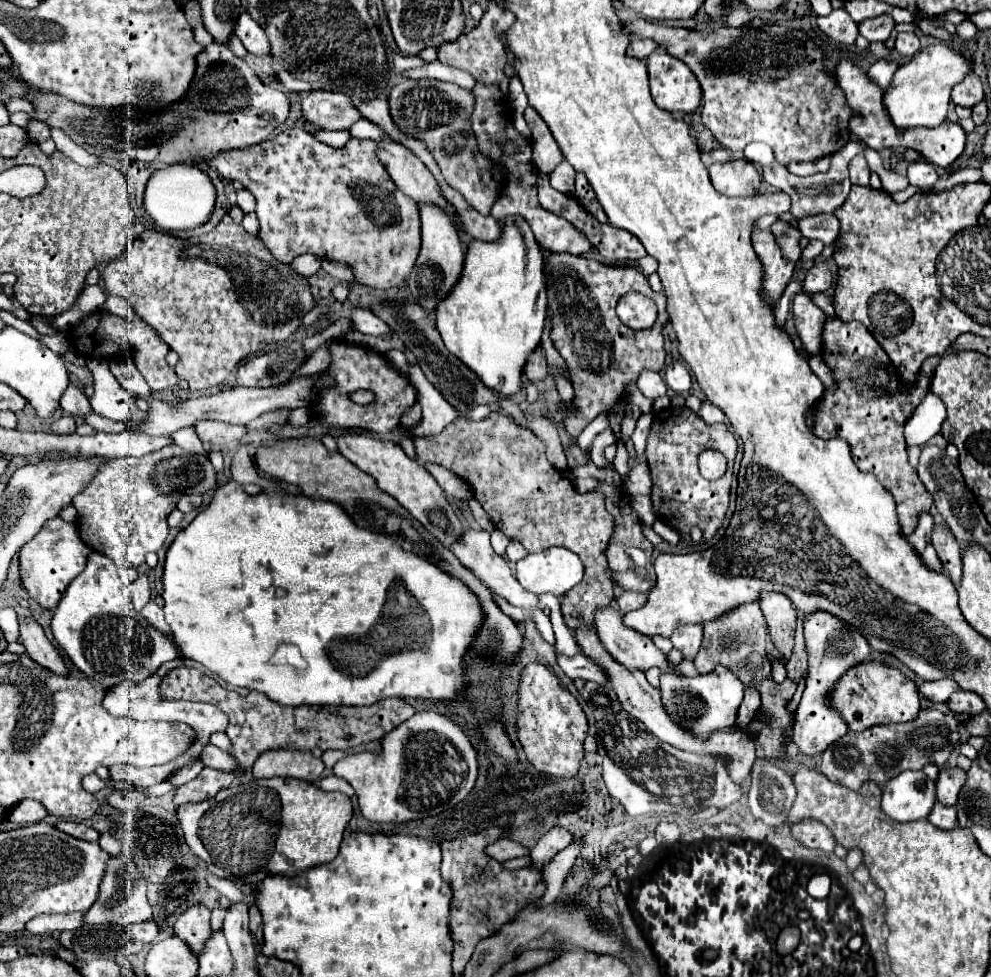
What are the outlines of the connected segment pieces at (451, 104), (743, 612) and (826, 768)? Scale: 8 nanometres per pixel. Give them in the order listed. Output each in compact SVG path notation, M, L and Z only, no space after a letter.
M403 79L389 91L389 113L403 135L419 139L427 145L441 169L443 179L453 189L457 189L481 215L489 215L501 187L489 173L481 175L477 169L491 167L491 161L481 157L473 129L469 127L469 115L473 113L473 93L445 81Z
M759 603L737 607L737 611L733 611L733 615L725 615L725 619L703 623L703 645L693 663L699 675L707 675L715 671L717 665L723 665L733 671L745 687L759 687L763 679L769 679L771 657L767 653L767 621Z
M933 707L921 709L919 717L909 723L875 725L861 733L849 731L839 741L831 743L821 757L821 773L833 783L849 789L859 789L865 779L887 783L893 775L907 769L923 769L927 763L943 767L959 743L959 719L953 713L941 713Z

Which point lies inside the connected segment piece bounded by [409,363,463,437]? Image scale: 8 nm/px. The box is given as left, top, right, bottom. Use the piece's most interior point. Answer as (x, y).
(437, 414)

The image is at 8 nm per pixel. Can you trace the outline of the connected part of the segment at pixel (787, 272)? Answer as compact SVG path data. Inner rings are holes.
M753 227L753 247L763 263L765 277L763 277L763 295L771 303L779 301L783 289L791 281L795 263L789 261L783 253L781 247L775 241L775 235L771 229L757 229Z

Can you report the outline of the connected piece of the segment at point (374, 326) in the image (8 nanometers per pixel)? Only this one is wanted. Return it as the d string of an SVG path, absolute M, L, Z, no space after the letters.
M355 307L351 311L351 321L355 323L355 329L359 333L365 333L365 335L373 335L373 337L393 337L393 331L391 327L381 321L377 315L373 315L373 311L369 307Z

